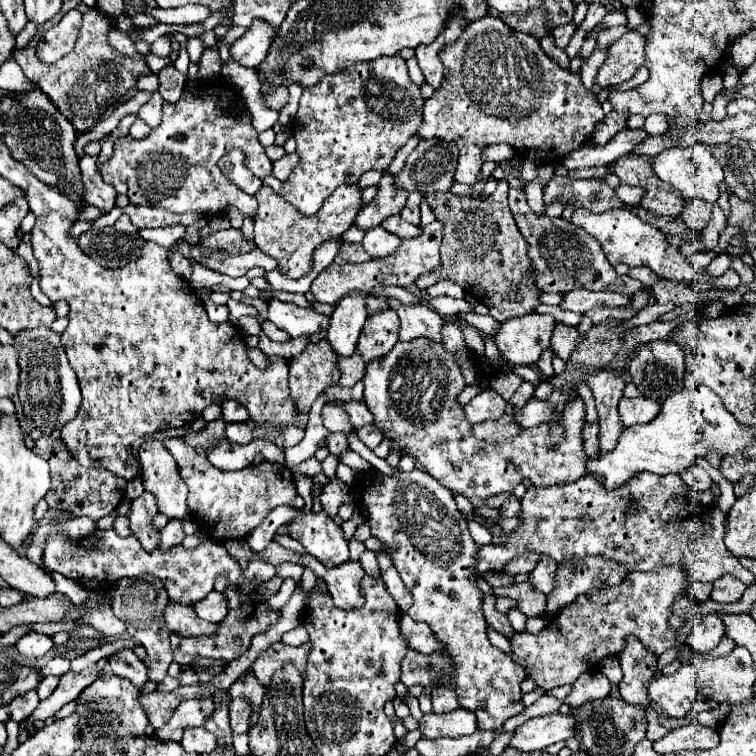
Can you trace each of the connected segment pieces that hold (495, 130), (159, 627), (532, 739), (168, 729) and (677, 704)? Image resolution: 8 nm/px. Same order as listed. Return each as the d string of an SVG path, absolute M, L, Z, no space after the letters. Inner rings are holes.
M490 14L468 24L457 42L445 46L445 50L441 52L441 60L445 66L445 78L441 82L441 88L437 88L435 94L429 100L425 100L423 122L417 134L421 138L437 136L457 144L457 182L473 186L483 164L483 150L491 144L501 142L513 146L517 154L529 152L529 156L519 158L527 158L535 164L547 164L557 160L561 162L569 152L587 144L595 134L595 126L605 118L601 102L597 100L593 90L583 86L579 72L561 68L553 58L549 58L543 52L539 38L535 38L533 34L513 30L501 18Z
M121 580L111 588L113 598L113 612L117 612L117 618L121 618L127 626L127 634L137 640L147 650L147 666L149 666L149 680L161 682L167 676L167 668L173 662L173 652L169 644L171 630L165 622L165 608L169 604L169 596L163 586L151 586L145 588L145 584L137 584L137 580ZM143 586L143 588L141 588Z
M553 712L547 716L531 718L519 728L515 728L509 748L515 748L519 752L543 750L549 744L571 738L575 734L575 728L577 728L577 722L569 714Z
M185 700L171 714L167 724L153 732L153 738L159 742L181 742L181 734L189 726L203 726L205 718L211 714L213 704L209 700Z
M681 666L671 676L661 676L649 684L649 698L663 706L663 710L673 718L683 718L697 696L695 688L697 676L691 666Z

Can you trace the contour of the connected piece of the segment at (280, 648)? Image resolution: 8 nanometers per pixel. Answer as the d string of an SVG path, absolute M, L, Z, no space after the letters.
M275 642L259 654L251 670L255 672L255 676L263 686L269 686L269 682L273 680L273 674L285 668L287 664L293 664L301 674L305 674L309 652L311 652L311 642L305 642L301 646L287 646L283 642Z

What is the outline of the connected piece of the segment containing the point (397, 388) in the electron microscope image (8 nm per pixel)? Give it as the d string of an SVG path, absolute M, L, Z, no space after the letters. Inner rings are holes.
M417 338L409 342L397 342L389 354L365 366L363 382L365 382L365 404L371 408L375 416L375 424L385 430L387 438L391 440L397 438L393 448L401 448L413 454L429 476L439 480L441 486L445 486L453 494L463 494L465 498L469 498L475 508L479 508L491 496L515 490L515 486L519 486L523 478L535 480L535 486L557 486L557 484L571 484L585 474L587 458L583 454L583 438L581 438L581 428L585 424L585 406L581 400L573 402L573 406L569 406L569 410L565 412L567 434L565 438L561 438L561 442L553 442L553 438L549 438L547 426L541 424L535 428L521 430L517 438L507 440L503 444L487 444L471 434L471 424L467 422L463 408L455 402L457 394L465 388L463 374L461 370L457 370L453 356L447 350L443 350L443 346L435 340ZM573 452L581 452L581 456L557 458Z

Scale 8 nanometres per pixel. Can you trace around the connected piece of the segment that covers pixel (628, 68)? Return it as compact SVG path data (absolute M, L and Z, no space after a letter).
M627 32L609 48L607 62L599 68L597 76L607 76L607 86L617 86L635 76L645 64L647 38L639 32Z

